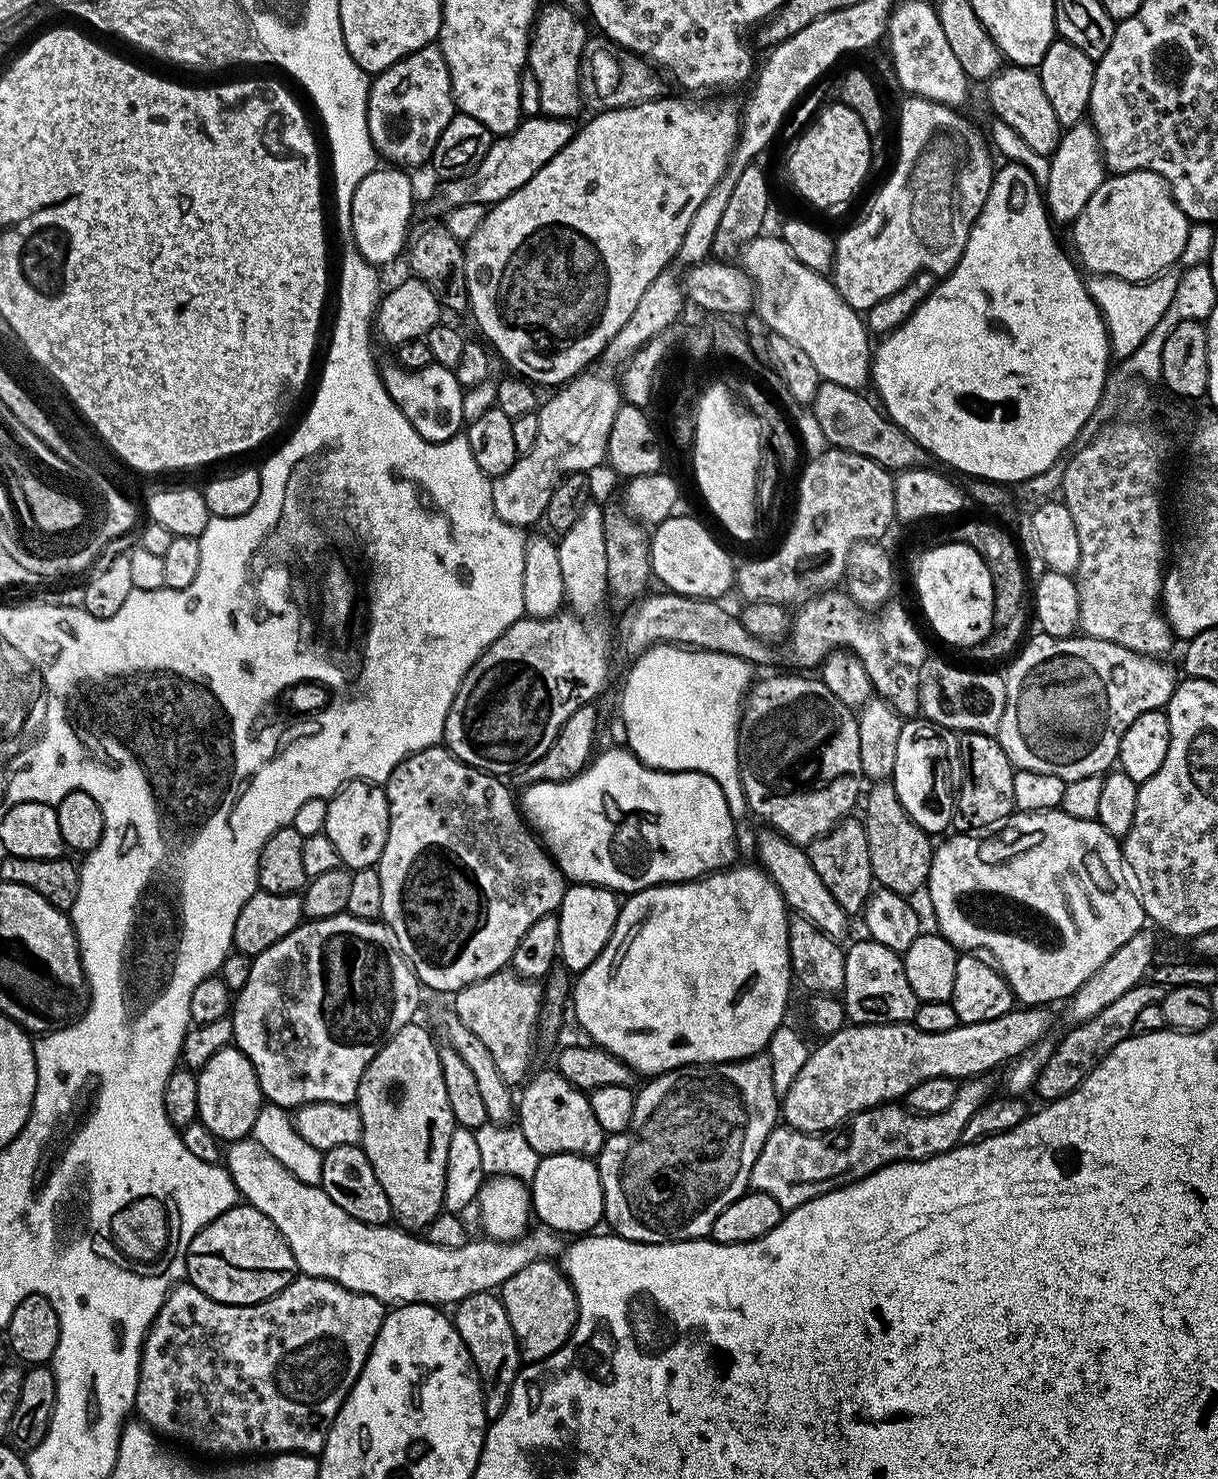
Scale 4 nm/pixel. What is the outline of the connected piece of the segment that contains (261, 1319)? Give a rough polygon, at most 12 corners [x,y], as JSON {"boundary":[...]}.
{"boundary":[[177,1283],[135,1415],[208,1456],[319,1457],[385,1301]]}

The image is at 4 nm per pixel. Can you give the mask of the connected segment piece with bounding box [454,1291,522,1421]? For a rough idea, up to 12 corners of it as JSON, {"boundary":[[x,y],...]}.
{"boundary":[[495,1291],[455,1305],[484,1412],[496,1420],[522,1367]]}

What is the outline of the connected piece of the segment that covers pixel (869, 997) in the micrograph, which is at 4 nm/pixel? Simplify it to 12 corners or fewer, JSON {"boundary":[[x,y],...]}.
{"boundary":[[847,945],[842,1001],[852,1024],[906,1024],[918,1007],[901,953]]}

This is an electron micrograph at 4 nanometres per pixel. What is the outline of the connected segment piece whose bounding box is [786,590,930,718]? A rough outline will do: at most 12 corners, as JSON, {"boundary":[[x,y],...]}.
{"boundary":[[847,591],[803,601],[788,656],[816,670],[853,652],[873,693],[901,717],[920,712],[930,652],[902,605],[880,624]]}

